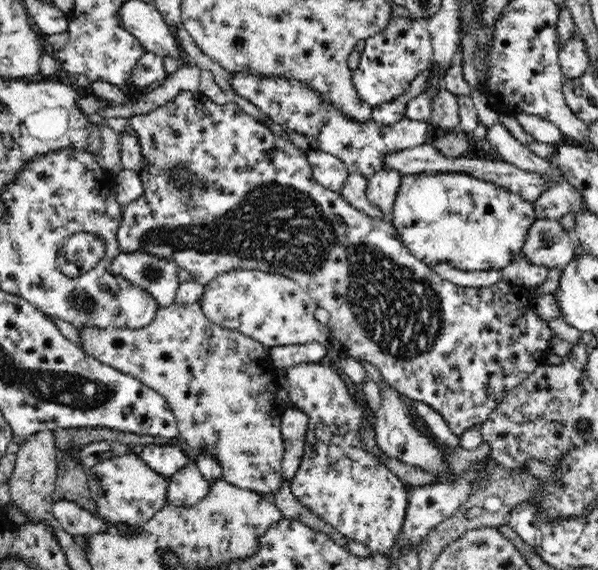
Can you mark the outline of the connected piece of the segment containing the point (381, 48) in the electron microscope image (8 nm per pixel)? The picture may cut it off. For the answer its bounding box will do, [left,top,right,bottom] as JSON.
[352,18,434,108]

